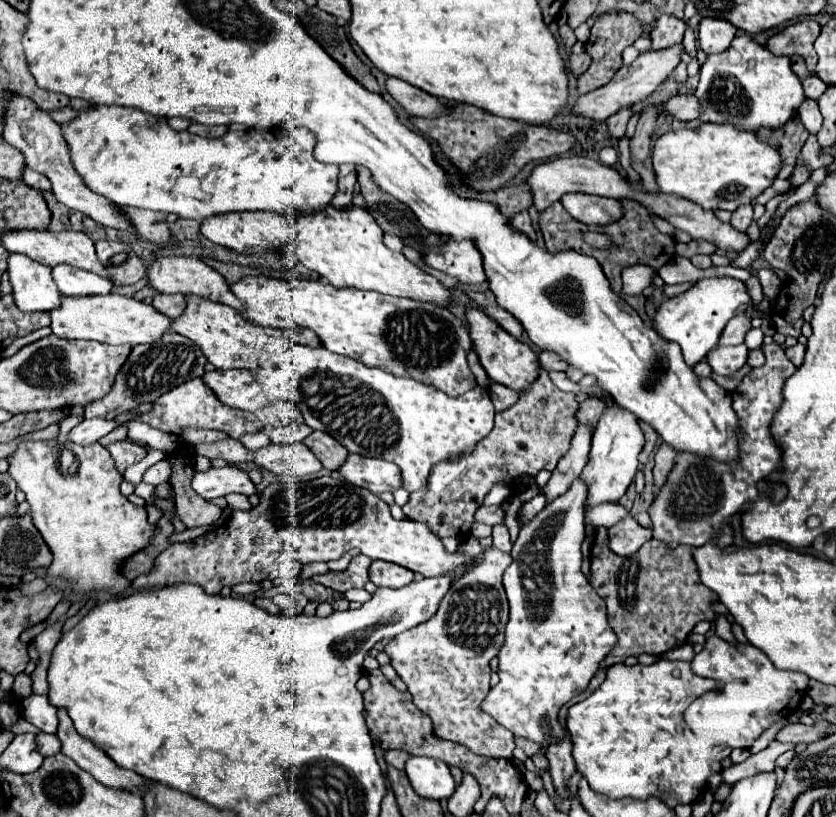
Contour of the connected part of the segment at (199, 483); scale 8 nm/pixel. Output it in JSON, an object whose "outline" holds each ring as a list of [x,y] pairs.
{"outline":[[[221,467],[209,469],[205,473],[195,473],[191,479],[191,487],[197,495],[211,501],[215,497],[225,497],[229,493],[243,493],[247,497],[257,494],[255,485],[251,483],[249,475],[237,467]]]}

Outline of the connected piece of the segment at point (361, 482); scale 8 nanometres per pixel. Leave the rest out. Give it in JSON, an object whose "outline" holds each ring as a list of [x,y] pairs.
{"outline":[[[349,455],[347,461],[341,465],[339,473],[353,485],[369,489],[375,495],[383,491],[395,491],[403,487],[401,483],[401,469],[389,461],[369,459],[361,455]]]}

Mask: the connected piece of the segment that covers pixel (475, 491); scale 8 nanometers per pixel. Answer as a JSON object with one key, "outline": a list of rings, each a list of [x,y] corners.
{"outline":[[[543,369],[541,375],[539,375],[539,379],[537,379],[537,385],[533,385],[529,391],[525,391],[513,407],[509,407],[505,411],[499,411],[495,415],[495,429],[475,445],[475,449],[473,449],[471,455],[461,455],[455,461],[441,461],[439,465],[433,467],[427,487],[421,489],[421,491],[411,493],[409,503],[403,505],[403,513],[411,521],[423,521],[423,523],[427,523],[441,537],[445,549],[447,551],[455,551],[457,545],[459,545],[459,539],[463,541],[469,535],[469,529],[471,529],[471,525],[475,521],[473,515],[475,515],[477,507],[483,503],[483,497],[495,485],[503,485],[503,487],[511,489],[511,493],[515,493],[517,491],[517,481],[523,475],[535,477],[541,469],[553,471],[557,467],[557,461],[569,451],[571,437],[573,437],[573,433],[577,429],[577,419],[575,419],[577,405],[579,403],[577,403],[575,395],[559,391],[553,385],[549,373]]]}

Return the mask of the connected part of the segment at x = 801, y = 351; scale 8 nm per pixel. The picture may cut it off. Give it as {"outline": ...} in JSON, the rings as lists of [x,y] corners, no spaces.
{"outline":[[[797,343],[795,347],[785,347],[785,355],[789,357],[789,361],[795,365],[795,367],[799,367],[801,363],[803,363],[803,355],[805,355],[805,345],[801,345],[801,343]]]}

